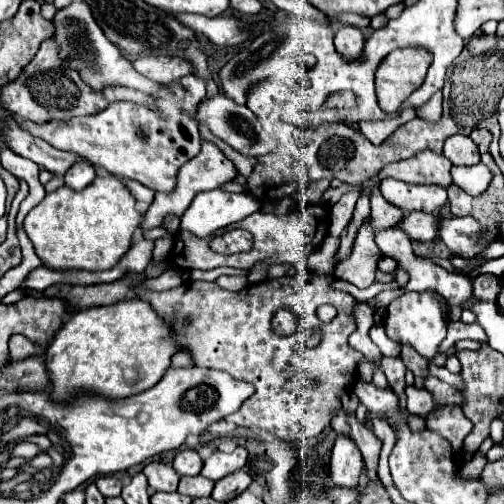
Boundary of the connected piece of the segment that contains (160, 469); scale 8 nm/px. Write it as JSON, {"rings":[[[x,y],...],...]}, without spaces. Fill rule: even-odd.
{"rings":[[[151,462],[145,466],[143,474],[147,476],[149,488],[157,492],[175,492],[179,484],[179,474],[173,470],[171,464]]]}

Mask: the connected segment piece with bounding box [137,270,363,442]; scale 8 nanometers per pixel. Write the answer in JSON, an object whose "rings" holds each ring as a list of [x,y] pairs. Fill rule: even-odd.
{"rings":[[[305,270],[297,276],[265,280],[265,282],[253,284],[249,288],[243,288],[239,292],[223,290],[215,282],[187,282],[185,286],[171,288],[167,292],[141,292],[137,298],[151,302],[155,312],[173,324],[183,320],[183,316],[191,316],[191,324],[181,326],[181,330],[177,330],[177,332],[179,332],[185,348],[191,350],[197,366],[225,370],[237,380],[253,382],[255,394],[249,400],[245,400],[243,406],[235,414],[227,416],[225,418],[227,422],[233,422],[233,424],[245,426],[245,428],[265,428],[265,430],[275,432],[277,438],[281,438],[285,442],[293,442],[293,440],[305,440],[305,438],[319,436],[329,426],[331,410],[341,408],[339,396],[345,390],[349,390],[351,382],[355,384],[355,370],[357,370],[357,364],[363,360],[363,354],[353,350],[347,344],[347,338],[355,332],[355,322],[351,316],[351,306],[355,304],[355,298],[343,290],[329,290],[331,282],[333,282],[333,278],[327,278],[327,276],[313,274],[313,278],[311,278]],[[323,304],[331,304],[331,306],[339,308],[339,314],[329,324],[321,322],[317,316],[317,308]],[[279,308],[289,308],[297,314],[297,318],[301,320],[301,328],[297,334],[279,336],[273,332],[271,320]],[[317,326],[323,328],[321,344],[317,348],[305,348],[305,340],[307,340],[309,332]]]}

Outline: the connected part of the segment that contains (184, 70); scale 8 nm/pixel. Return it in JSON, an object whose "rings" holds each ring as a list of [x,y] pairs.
{"rings":[[[163,56],[163,58],[137,58],[133,62],[133,68],[159,82],[159,84],[169,84],[173,80],[179,80],[187,74],[193,72],[193,66],[189,66],[189,62],[185,62],[183,58],[177,56]]]}

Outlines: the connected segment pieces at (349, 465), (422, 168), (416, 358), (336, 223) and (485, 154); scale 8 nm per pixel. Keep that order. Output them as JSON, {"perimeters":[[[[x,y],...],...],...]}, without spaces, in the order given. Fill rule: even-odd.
{"perimeters":[[[[339,434],[335,438],[331,454],[331,478],[335,486],[355,488],[359,482],[361,468],[363,468],[363,458],[361,452],[357,450],[357,444],[349,436]]],[[[421,152],[413,158],[385,166],[385,170],[377,174],[377,180],[381,182],[385,178],[395,178],[407,184],[437,184],[447,188],[451,184],[451,174],[449,174],[451,166],[453,164],[441,154]]],[[[403,344],[401,348],[401,359],[405,362],[408,370],[411,370],[415,376],[414,385],[423,388],[425,376],[428,374],[428,360],[423,358],[412,346]]],[[[353,186],[329,210],[329,216],[331,216],[331,236],[341,236],[345,226],[351,222],[351,218],[353,218],[353,206],[355,206],[359,196],[361,196],[361,186]]],[[[477,128],[471,132],[471,138],[473,142],[479,146],[481,150],[481,162],[491,162],[491,154],[489,154],[489,142],[491,142],[491,132],[489,130],[483,130],[483,128]]]]}

